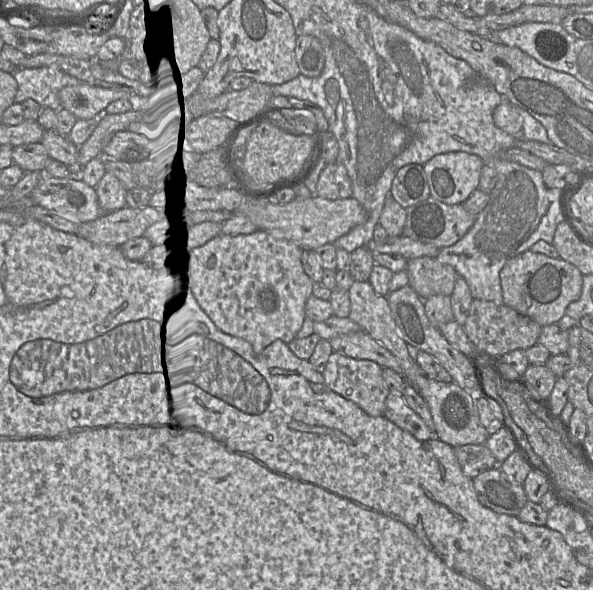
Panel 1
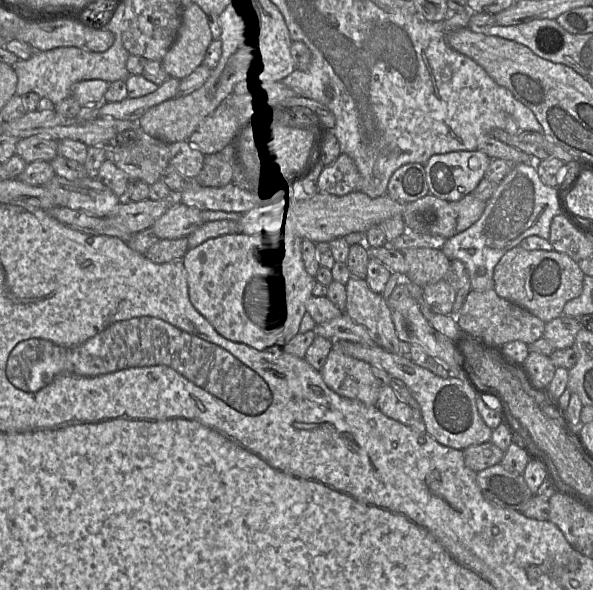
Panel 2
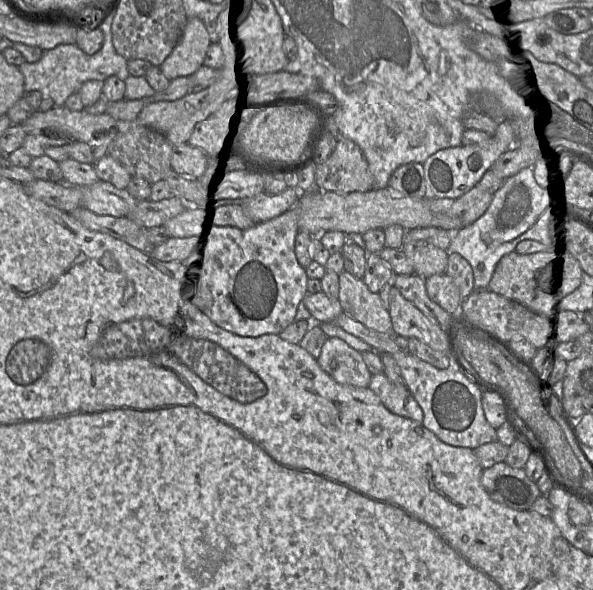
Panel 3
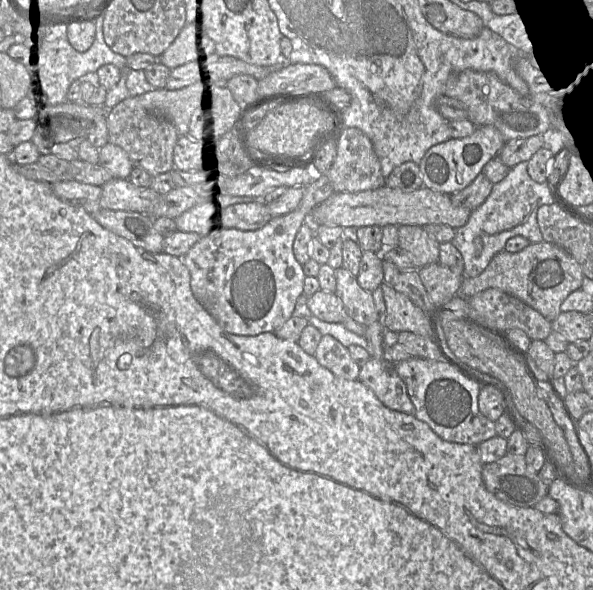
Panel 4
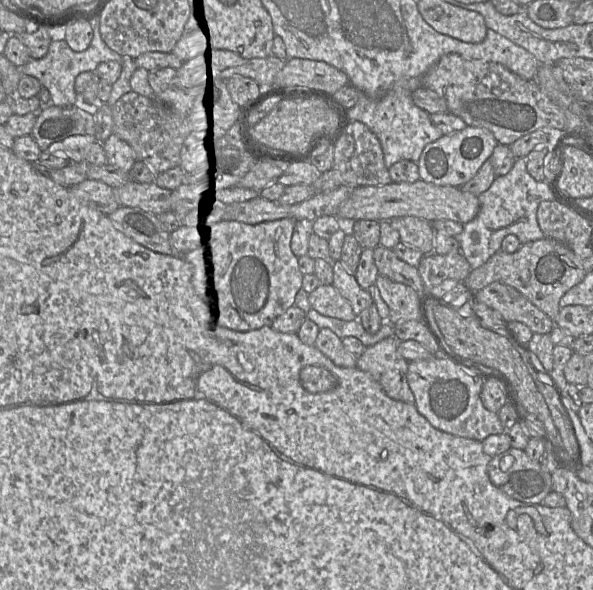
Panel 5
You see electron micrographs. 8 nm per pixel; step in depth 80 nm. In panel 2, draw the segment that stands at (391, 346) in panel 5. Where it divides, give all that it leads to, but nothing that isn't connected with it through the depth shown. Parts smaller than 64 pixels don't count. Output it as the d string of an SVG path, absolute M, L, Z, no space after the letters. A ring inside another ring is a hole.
M382 385L376 406L387 417L409 426L418 433L426 432L421 411L403 402L390 385Z

